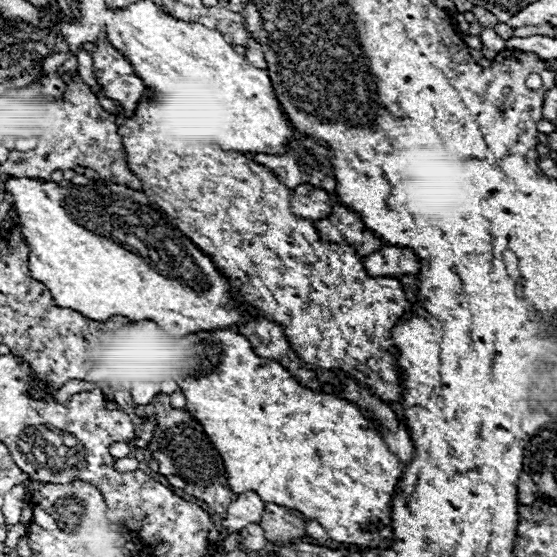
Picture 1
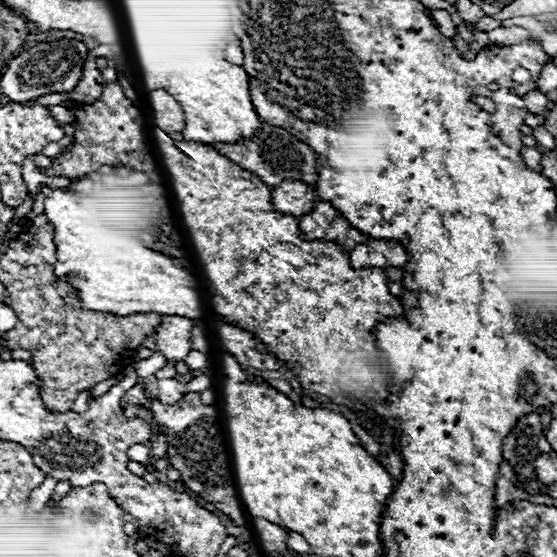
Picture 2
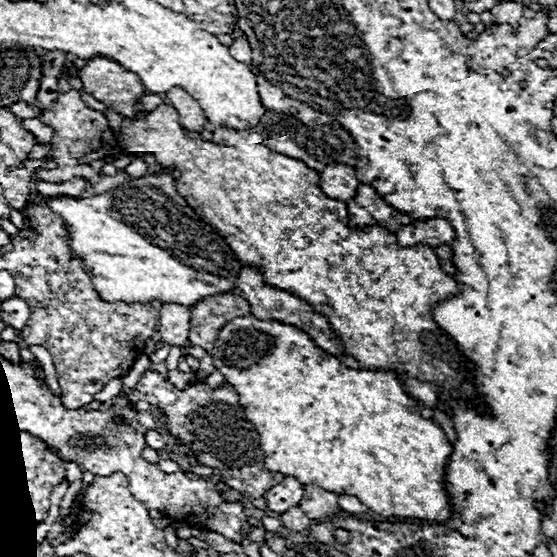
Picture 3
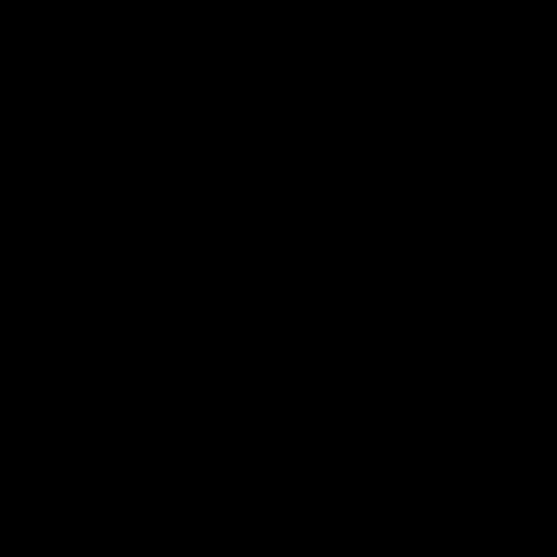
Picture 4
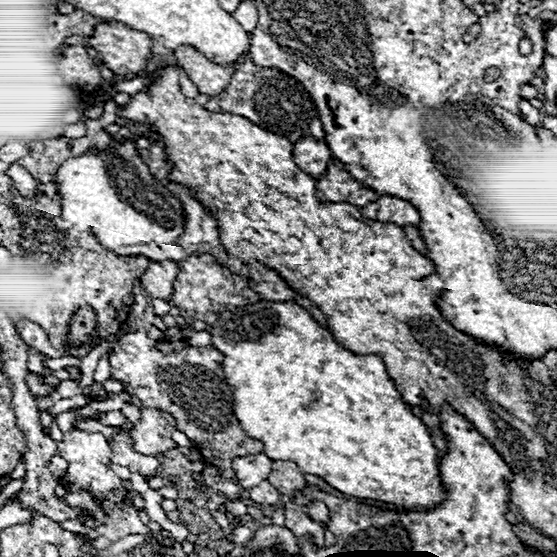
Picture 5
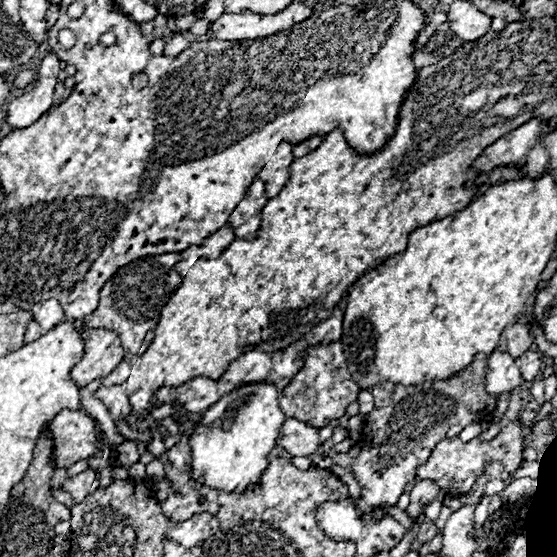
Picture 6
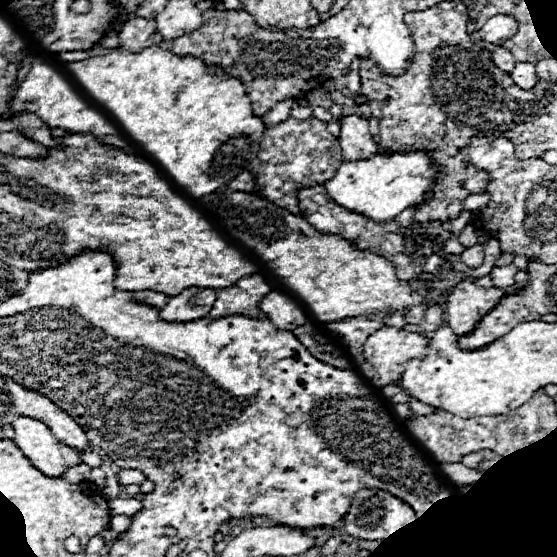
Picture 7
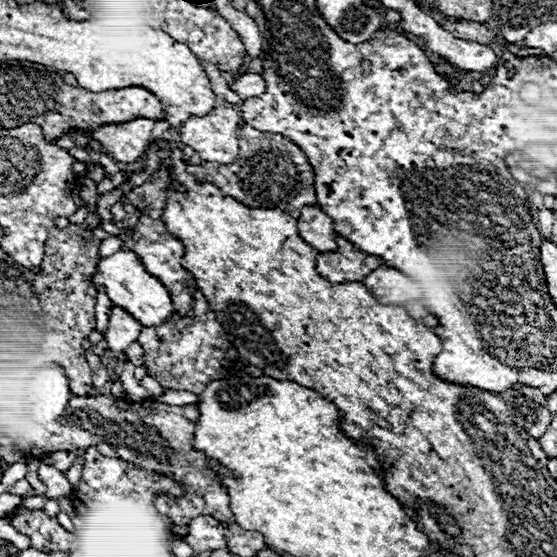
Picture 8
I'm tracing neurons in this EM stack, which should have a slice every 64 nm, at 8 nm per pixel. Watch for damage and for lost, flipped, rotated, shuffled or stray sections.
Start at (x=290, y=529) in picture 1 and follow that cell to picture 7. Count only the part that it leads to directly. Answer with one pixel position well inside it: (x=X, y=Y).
(x=137, y=33)

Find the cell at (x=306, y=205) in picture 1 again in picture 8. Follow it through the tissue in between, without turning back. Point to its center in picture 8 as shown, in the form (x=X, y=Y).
(x=316, y=228)

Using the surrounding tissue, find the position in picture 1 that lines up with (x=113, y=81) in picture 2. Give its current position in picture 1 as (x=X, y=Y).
(x=79, y=82)

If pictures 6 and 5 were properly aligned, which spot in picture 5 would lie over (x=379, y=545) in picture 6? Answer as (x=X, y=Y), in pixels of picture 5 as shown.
(x=62, y=368)

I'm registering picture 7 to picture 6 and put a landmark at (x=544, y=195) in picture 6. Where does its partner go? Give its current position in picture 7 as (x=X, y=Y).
(x=37, y=82)

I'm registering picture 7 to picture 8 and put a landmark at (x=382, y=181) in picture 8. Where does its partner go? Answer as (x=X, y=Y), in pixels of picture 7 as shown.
(x=252, y=391)

